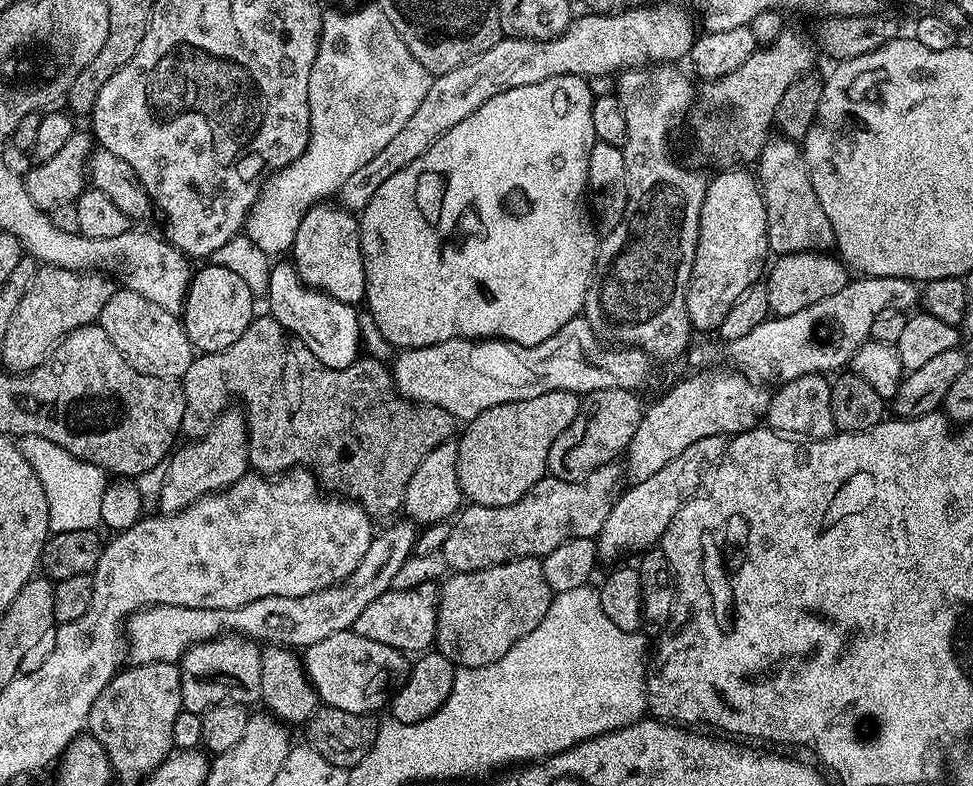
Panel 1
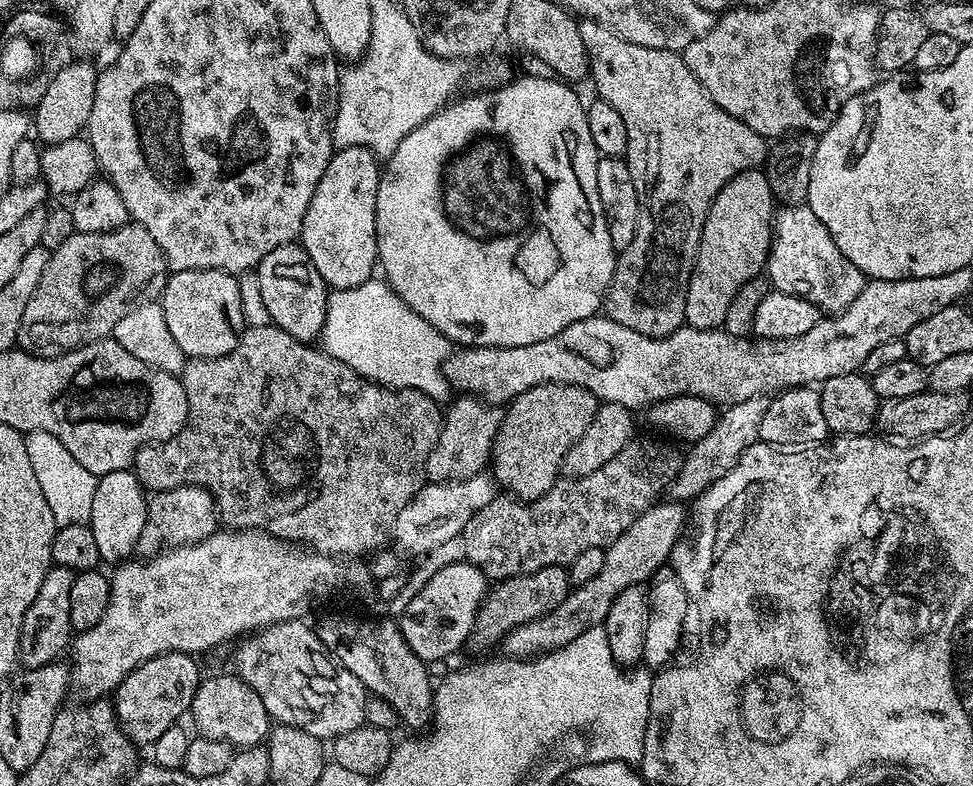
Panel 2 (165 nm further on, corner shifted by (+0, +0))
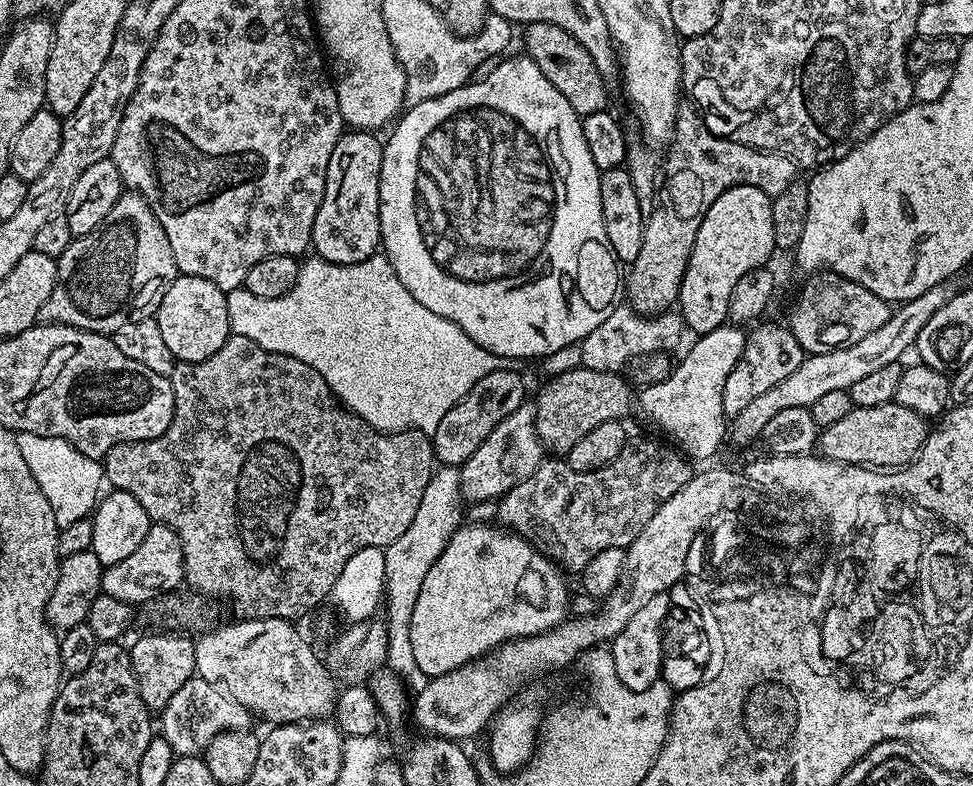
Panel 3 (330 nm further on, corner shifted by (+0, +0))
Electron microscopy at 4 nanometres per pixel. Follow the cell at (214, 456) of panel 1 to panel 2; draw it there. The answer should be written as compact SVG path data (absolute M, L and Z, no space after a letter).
M187 484L169 492L157 492L148 501L146 526L142 526L142 535L138 538L135 555L140 558L158 556L171 548L202 542L217 531L216 500L204 488L197 484Z

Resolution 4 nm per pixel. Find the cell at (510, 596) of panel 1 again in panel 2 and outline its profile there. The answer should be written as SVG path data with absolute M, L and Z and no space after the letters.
M546 566L525 576L511 576L509 580L499 581L480 603L472 627L471 643L476 643L480 648L488 648L495 640L496 643L503 641L513 628L553 612L565 600L569 591L568 569L564 566Z

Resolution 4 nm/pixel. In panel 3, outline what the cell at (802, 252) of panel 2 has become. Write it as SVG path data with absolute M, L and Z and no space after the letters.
M833 272L813 275L804 284L804 289L792 304L792 313L786 319L786 326L798 338L798 346L810 356L821 356L834 350L842 350L862 342L874 330L882 330L892 317L894 308L889 301L878 298L866 286L850 282Z

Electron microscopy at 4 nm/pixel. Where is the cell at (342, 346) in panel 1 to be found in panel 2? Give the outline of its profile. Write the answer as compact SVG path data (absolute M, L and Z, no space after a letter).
M293 242L278 246L278 250L270 250L270 254L266 254L266 258L256 265L254 275L258 290L262 290L262 306L266 306L269 321L298 341L315 341L324 325L324 311L330 289L322 274L314 270L303 247Z

